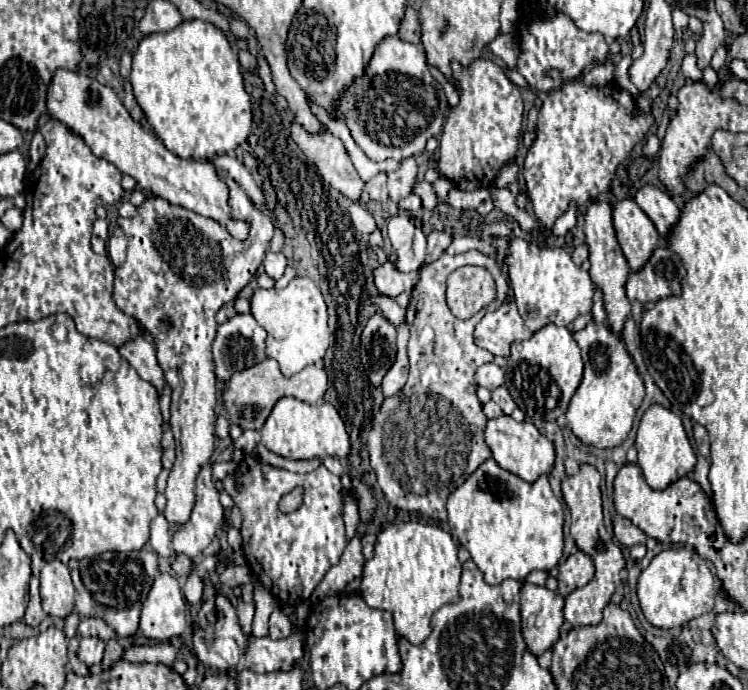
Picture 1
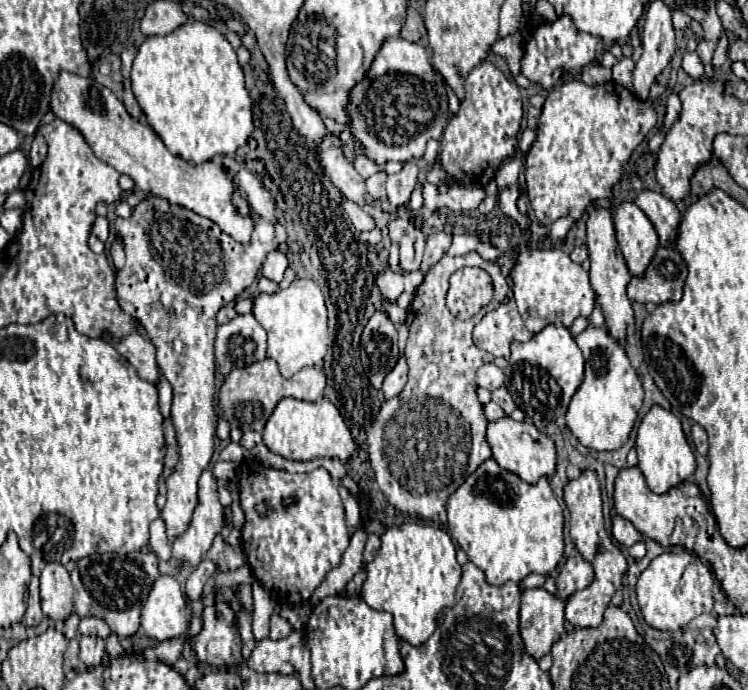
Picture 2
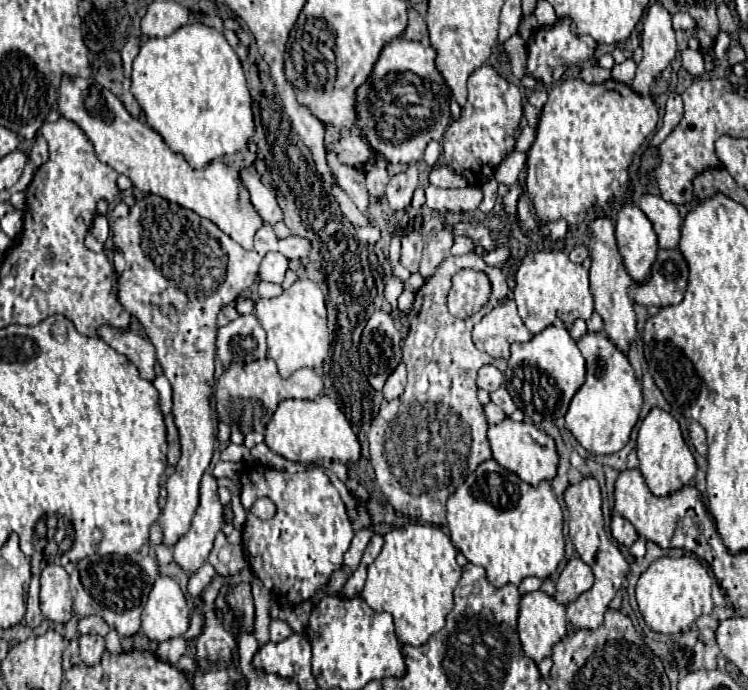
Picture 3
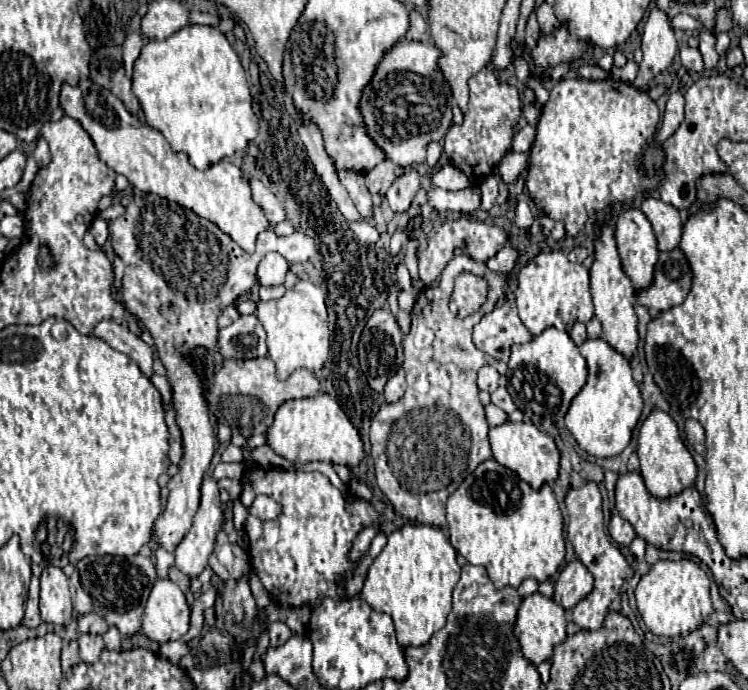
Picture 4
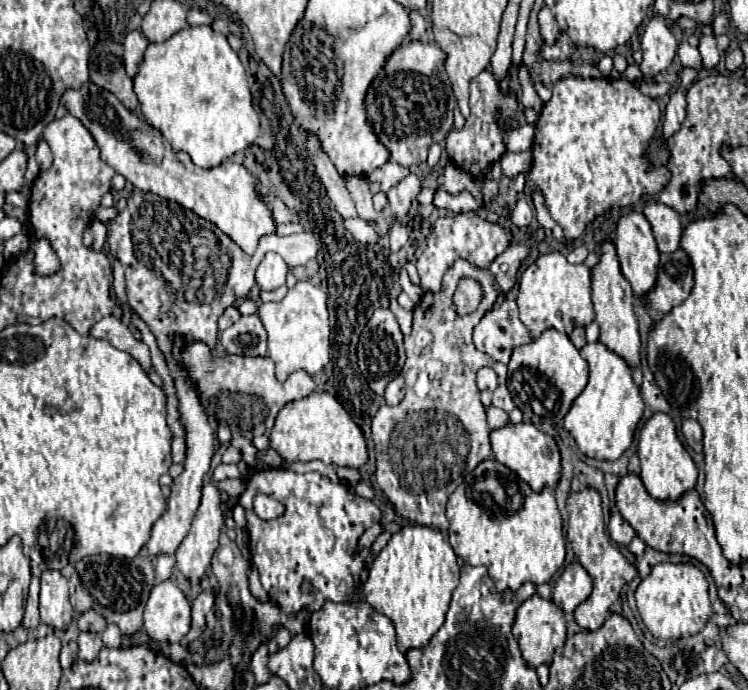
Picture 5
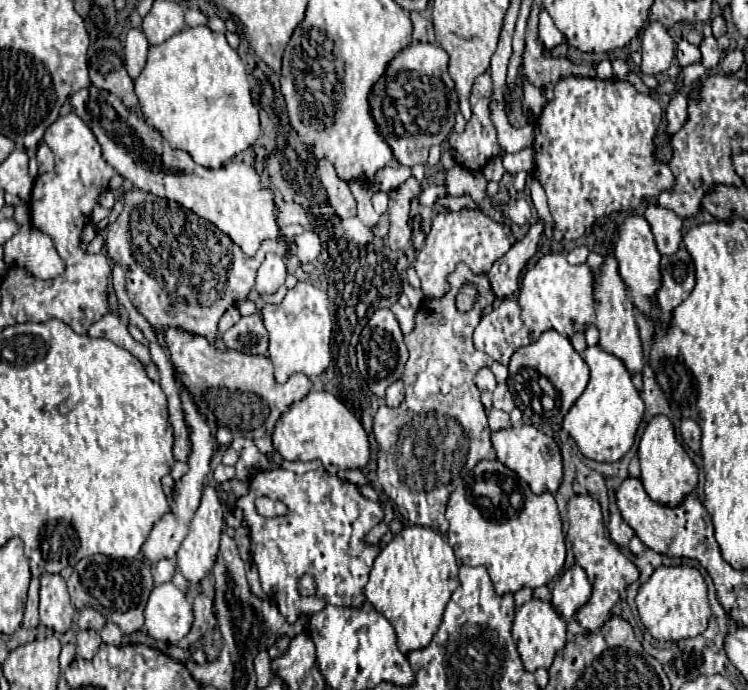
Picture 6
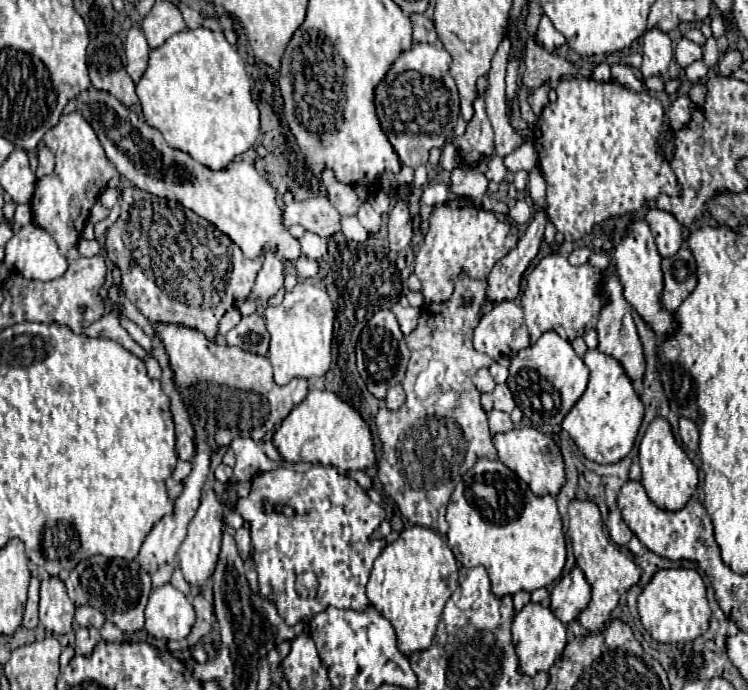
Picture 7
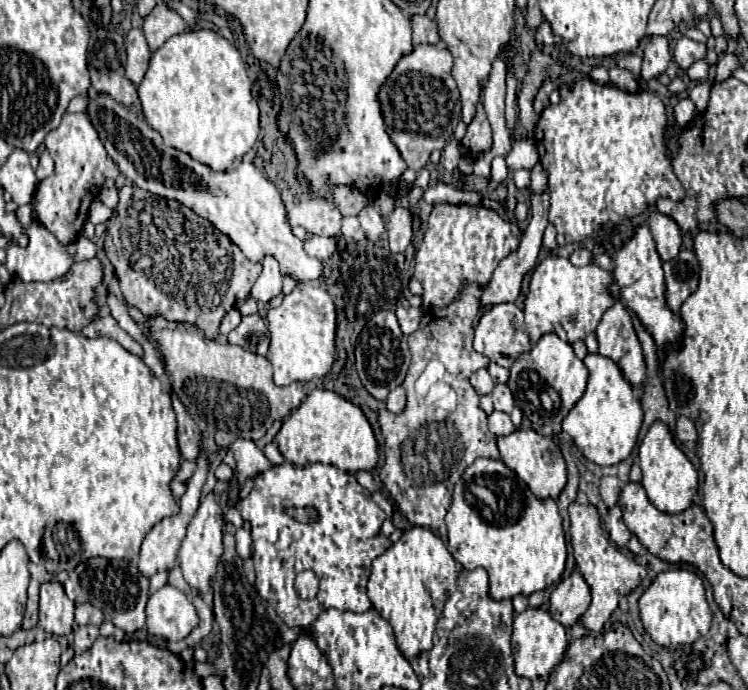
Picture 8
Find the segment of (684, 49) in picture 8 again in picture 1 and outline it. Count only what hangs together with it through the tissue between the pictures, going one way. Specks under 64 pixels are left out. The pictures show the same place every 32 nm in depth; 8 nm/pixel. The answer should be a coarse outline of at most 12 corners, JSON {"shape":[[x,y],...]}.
{"shape":[[686,54],[682,72],[688,80],[702,80],[696,54]]}

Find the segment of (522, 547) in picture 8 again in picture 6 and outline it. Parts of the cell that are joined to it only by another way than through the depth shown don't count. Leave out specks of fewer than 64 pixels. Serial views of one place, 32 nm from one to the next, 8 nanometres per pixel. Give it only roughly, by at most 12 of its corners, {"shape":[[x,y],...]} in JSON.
{"shape":[[498,460],[452,492],[448,544],[496,594],[548,586],[556,500]]}

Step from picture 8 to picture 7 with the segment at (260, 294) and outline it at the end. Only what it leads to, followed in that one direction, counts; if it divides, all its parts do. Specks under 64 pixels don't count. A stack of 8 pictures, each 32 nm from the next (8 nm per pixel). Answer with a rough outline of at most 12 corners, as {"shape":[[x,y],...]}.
{"shape":[[272,252],[264,256],[252,294],[268,300],[284,284],[284,266]]}

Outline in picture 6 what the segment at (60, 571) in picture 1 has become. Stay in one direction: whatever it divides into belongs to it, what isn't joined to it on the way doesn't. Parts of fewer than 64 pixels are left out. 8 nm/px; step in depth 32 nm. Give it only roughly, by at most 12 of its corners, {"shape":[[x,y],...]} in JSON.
{"shape":[[44,574],[40,624],[72,626],[72,602],[60,574]]}

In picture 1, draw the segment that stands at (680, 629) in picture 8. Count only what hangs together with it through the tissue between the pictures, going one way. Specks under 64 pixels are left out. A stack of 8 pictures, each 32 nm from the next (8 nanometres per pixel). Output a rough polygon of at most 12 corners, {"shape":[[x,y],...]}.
{"shape":[[664,550],[638,578],[644,618],[680,628],[714,608],[696,550]]}

